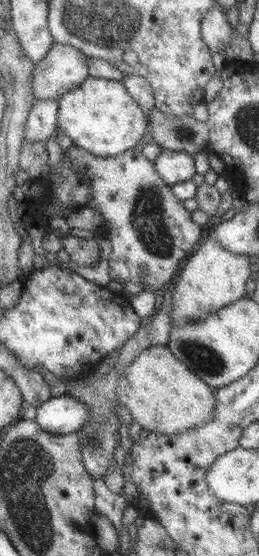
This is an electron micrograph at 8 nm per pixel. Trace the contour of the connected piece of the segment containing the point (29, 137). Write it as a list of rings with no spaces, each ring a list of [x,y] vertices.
[[[35,100],[26,116],[23,136],[26,142],[46,142],[57,129],[57,101]]]

